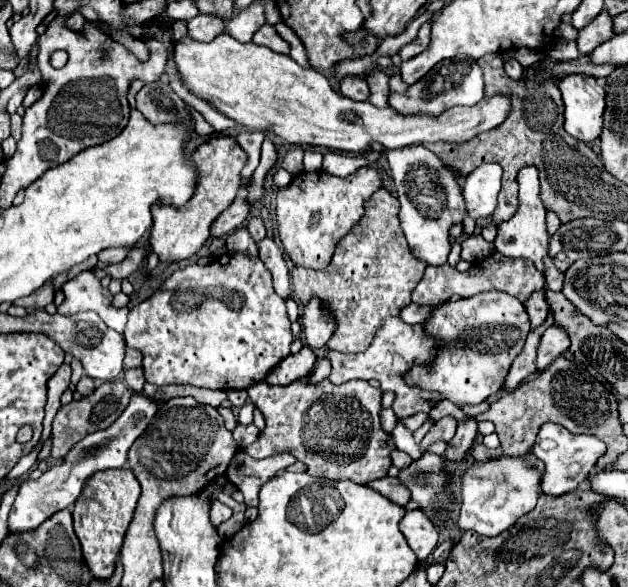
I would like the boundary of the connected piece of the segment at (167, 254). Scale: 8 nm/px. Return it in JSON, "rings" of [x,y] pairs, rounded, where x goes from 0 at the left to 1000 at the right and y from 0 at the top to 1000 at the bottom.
{"rings":[[[336,235],[307,259],[304,276],[314,290],[314,313],[301,344],[285,354],[253,344],[240,351],[244,388],[237,402],[237,422],[253,436],[256,450],[298,443],[323,422],[323,416],[336,402],[336,382],[377,334],[377,324],[384,317],[381,293],[390,283],[390,259],[371,235]]]}

